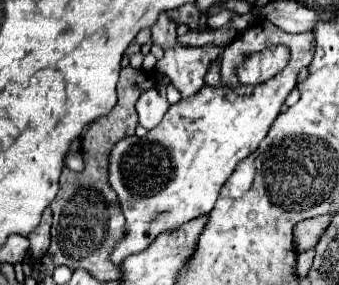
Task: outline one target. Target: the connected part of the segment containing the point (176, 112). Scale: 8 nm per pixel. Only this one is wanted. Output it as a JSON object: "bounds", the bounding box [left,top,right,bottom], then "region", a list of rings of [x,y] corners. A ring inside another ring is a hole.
{"bounds":[109,21,315,265],"region":[[[259,21],[247,33],[237,37],[221,55],[221,79],[237,85],[235,71],[245,53],[249,55],[279,43],[291,49],[291,61],[271,81],[257,85],[253,95],[239,97],[227,87],[211,89],[205,85],[195,97],[171,105],[163,121],[147,131],[145,137],[123,137],[111,149],[109,185],[117,193],[125,215],[125,235],[111,253],[113,265],[121,265],[127,255],[147,249],[159,233],[173,231],[213,209],[221,185],[229,179],[237,163],[249,157],[249,153],[265,139],[285,97],[297,85],[297,73],[311,63],[315,37],[311,31],[291,35],[269,21]]]}

